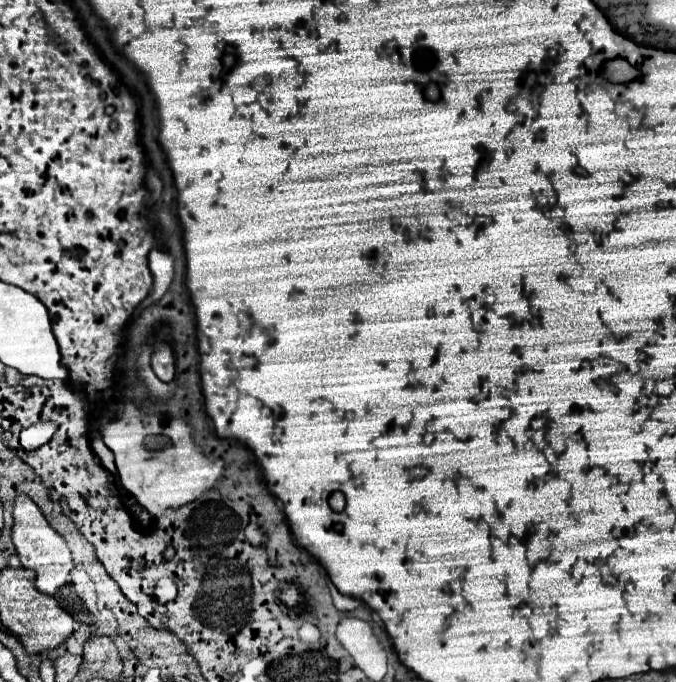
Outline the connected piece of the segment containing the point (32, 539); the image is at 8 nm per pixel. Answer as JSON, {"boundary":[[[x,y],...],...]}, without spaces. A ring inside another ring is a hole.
{"boundary":[[[19,495],[15,499],[15,509],[13,509],[13,543],[17,549],[17,555],[21,559],[21,565],[25,569],[33,569],[37,571],[37,589],[41,593],[47,595],[55,595],[55,591],[65,585],[67,575],[73,569],[73,559],[71,559],[71,551],[67,547],[67,541],[47,523],[47,519],[43,517],[41,509],[27,497],[27,495]]]}

